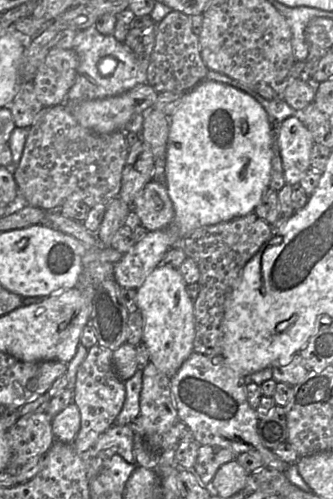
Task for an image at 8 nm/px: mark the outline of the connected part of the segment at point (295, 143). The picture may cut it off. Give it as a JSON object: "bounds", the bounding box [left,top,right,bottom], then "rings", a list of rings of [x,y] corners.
{"bounds":[276,116,314,186],"rings":[[[290,116],[278,124],[276,142],[286,184],[299,186],[310,168],[310,153],[314,144],[311,133],[297,117]]]}

